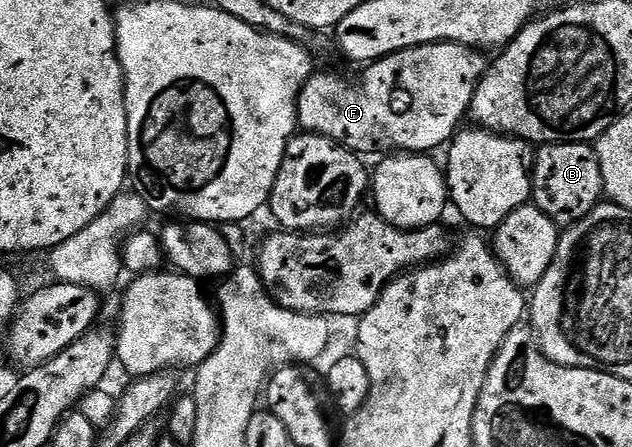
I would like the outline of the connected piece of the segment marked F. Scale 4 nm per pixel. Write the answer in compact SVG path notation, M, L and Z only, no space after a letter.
M427 44L426 46L418 46L417 48L407 48L401 52L390 54L381 60L371 61L363 69L364 80L360 80L355 84L352 80L339 80L336 76L327 76L326 73L317 71L304 85L304 89L300 91L300 103L298 105L298 124L305 132L313 132L315 136L325 136L334 142L338 142L342 147L348 148L357 154L365 154L364 152L372 152L375 148L392 148L388 150L399 150L404 154L432 154L435 148L443 149L445 145L451 141L456 135L458 129L465 123L466 117L469 115L472 107L472 99L474 98L474 90L478 90L478 82L484 77L488 71L490 63L489 57L483 51L468 48L464 44Z

